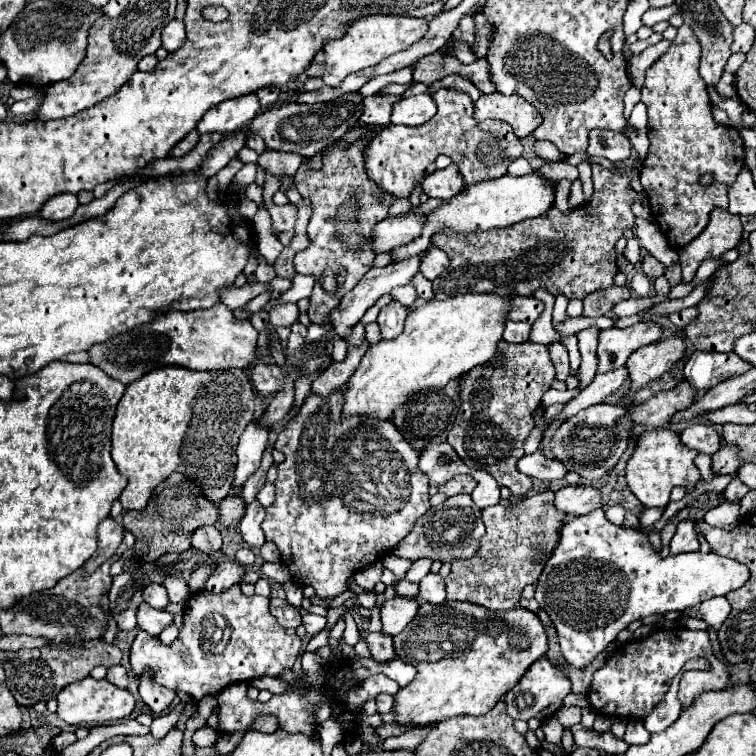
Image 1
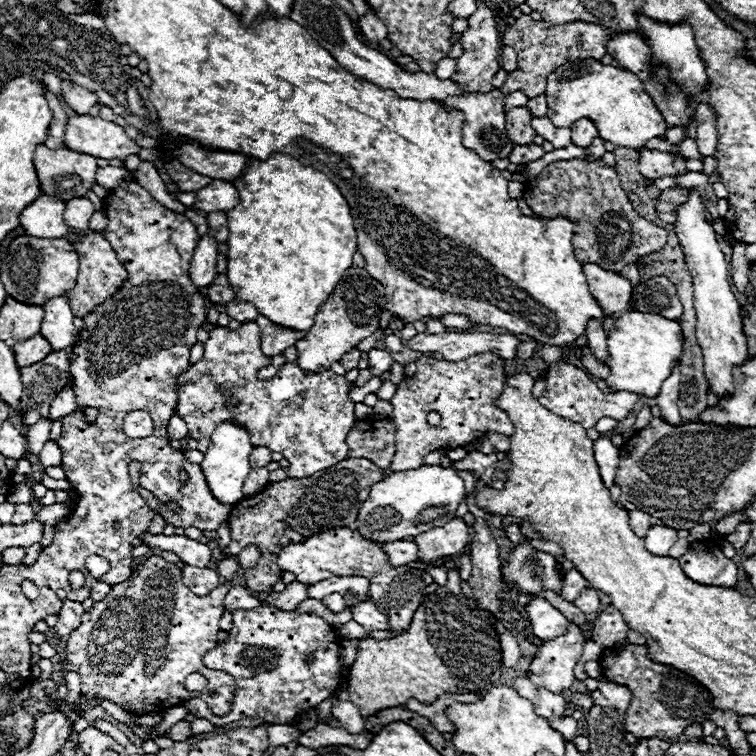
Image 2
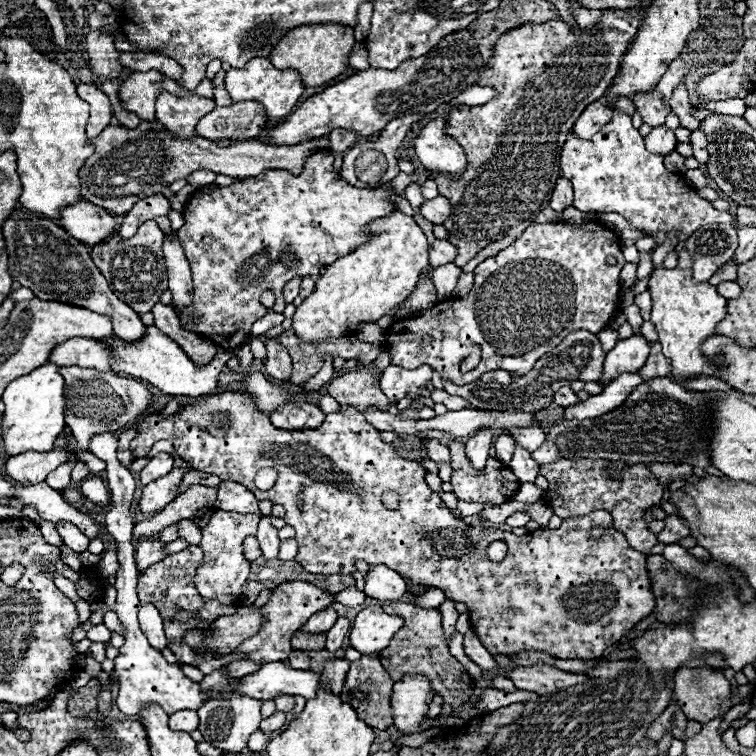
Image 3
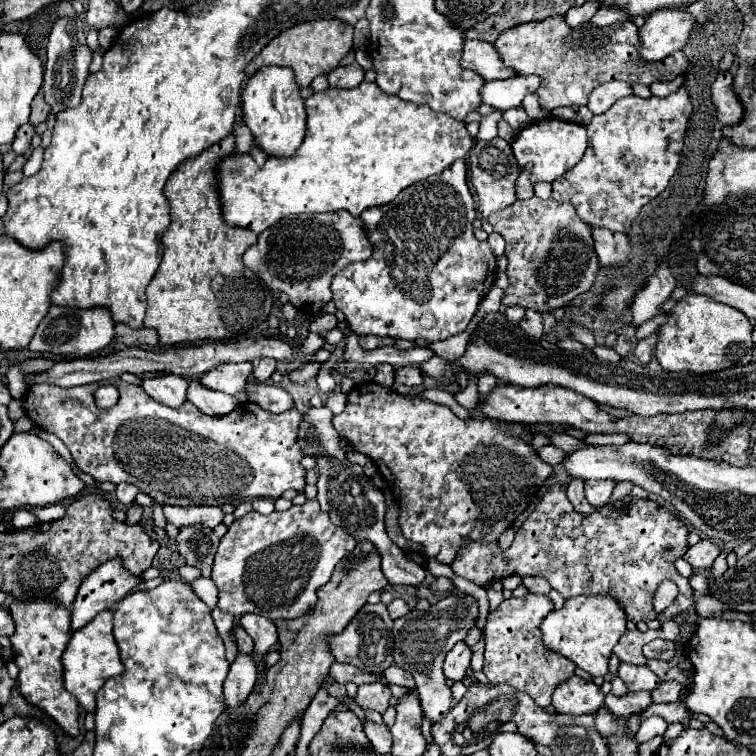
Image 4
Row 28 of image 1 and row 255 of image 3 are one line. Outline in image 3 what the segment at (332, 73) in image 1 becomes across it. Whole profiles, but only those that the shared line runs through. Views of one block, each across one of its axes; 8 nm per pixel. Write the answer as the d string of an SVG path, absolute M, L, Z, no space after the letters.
M394 210L394 214L388 214L384 218L372 220L368 224L370 240L364 242L360 248L350 252L344 258L338 258L334 264L328 264L322 268L322 274L316 278L314 292L304 298L304 302L294 312L292 328L298 338L302 340L324 340L324 338L342 338L354 334L356 326L360 322L376 322L378 318L386 316L394 306L404 302L408 294L414 290L418 276L422 270L428 268L428 240L424 232L418 228L412 216L402 214L400 210Z

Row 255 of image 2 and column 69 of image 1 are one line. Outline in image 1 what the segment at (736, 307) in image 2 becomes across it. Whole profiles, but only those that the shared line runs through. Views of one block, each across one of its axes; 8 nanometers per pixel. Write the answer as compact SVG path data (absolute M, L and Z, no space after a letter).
M92 676L76 682L76 684L68 684L66 688L62 688L56 696L58 700L58 716L68 722L68 724L106 724L106 722L118 722L124 720L126 716L132 714L134 710L134 696L128 690L116 688L114 684L110 684L106 678L96 680Z

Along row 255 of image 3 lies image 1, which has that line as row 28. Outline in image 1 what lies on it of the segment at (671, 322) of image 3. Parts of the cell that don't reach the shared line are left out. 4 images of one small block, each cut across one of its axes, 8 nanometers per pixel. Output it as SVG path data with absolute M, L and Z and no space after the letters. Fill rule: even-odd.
M682 26L678 28L678 36L674 38L668 52L656 64L652 64L652 68L648 68L646 82L642 88L642 102L648 106L650 148L640 168L640 184L648 196L650 210L656 216L654 220L658 228L666 236L668 244L676 250L690 244L692 238L696 238L706 228L708 214L712 212L712 208L728 208L728 188L744 166L744 144L740 132L732 126L730 128L724 124L720 126L712 118L712 104L706 92L706 84L698 74L698 62L700 62L700 44L696 40L696 34L688 26ZM704 174L712 176L710 186L700 184L700 178Z

